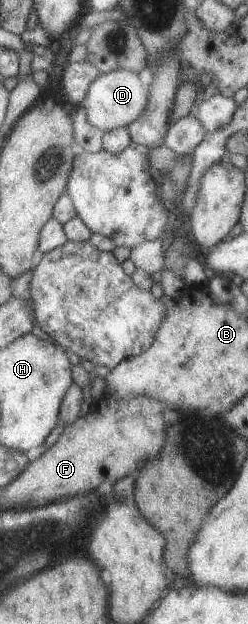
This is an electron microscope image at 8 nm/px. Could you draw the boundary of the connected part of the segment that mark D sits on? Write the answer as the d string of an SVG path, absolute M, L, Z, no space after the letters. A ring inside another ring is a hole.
M112 70L100 74L86 90L82 101L85 107L85 118L92 129L101 132L116 128L126 128L129 123L140 117L147 104L147 88L142 85L138 74L130 70Z

